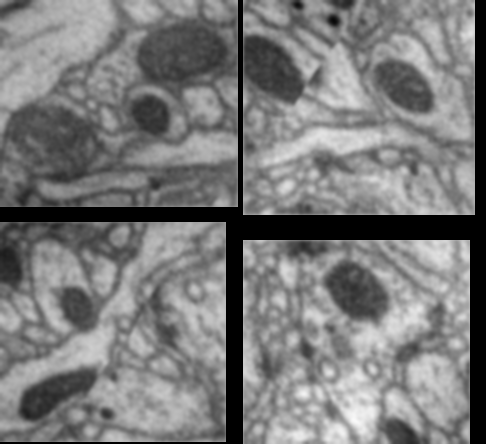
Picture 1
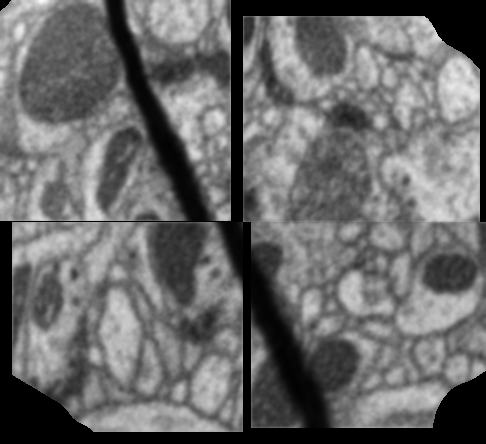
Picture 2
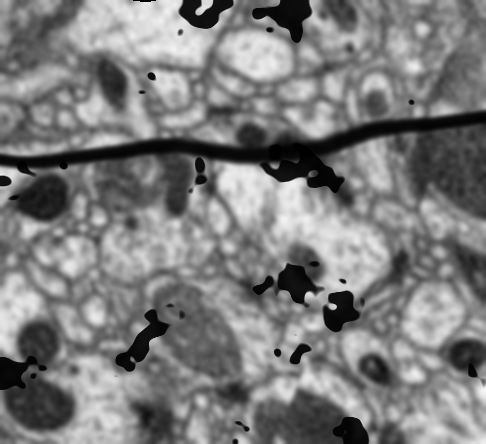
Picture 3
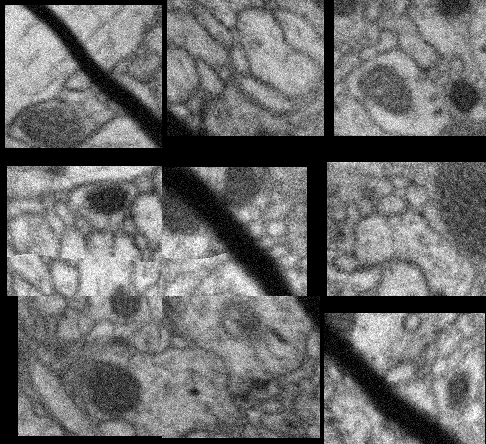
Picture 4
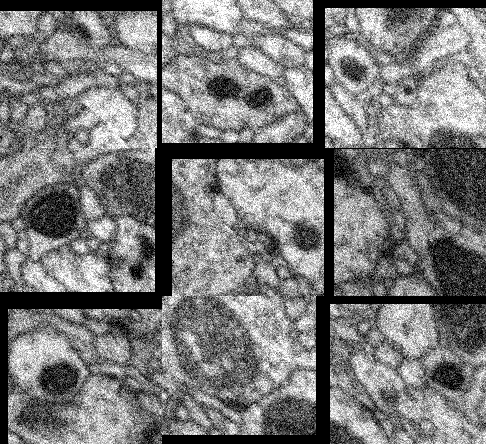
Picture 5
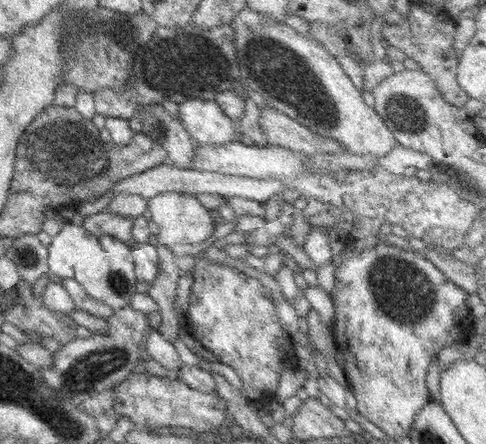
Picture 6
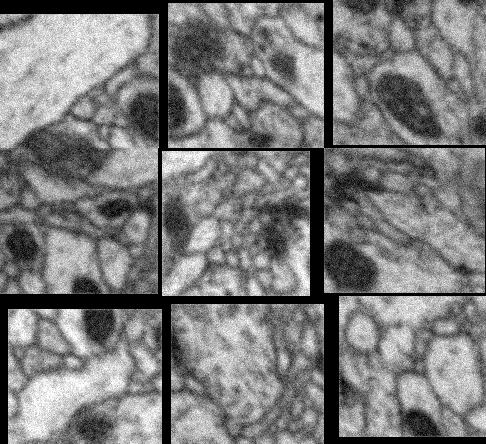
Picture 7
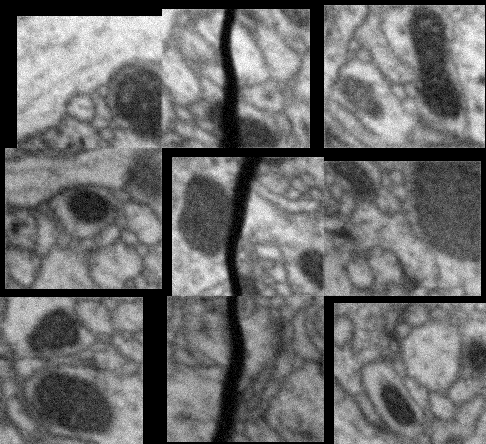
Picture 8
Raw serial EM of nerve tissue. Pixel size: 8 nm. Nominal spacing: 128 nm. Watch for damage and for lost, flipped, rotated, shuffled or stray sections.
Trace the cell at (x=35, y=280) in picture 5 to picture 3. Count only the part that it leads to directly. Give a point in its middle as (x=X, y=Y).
(x=55, y=286)

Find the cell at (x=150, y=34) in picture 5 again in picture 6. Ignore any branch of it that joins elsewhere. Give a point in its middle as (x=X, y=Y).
(x=209, y=127)

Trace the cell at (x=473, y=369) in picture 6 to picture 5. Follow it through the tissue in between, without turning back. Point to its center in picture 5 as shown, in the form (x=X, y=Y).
(x=408, y=319)

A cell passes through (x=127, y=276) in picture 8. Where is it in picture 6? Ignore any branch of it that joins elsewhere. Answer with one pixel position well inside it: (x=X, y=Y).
(x=147, y=261)

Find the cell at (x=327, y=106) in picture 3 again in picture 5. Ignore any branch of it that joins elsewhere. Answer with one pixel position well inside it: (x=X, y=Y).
(x=331, y=121)

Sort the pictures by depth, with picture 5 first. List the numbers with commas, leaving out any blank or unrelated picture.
5, 3, 2, 8, 4, 7, 1, 6

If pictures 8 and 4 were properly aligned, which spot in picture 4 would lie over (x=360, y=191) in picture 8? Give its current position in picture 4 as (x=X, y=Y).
(x=365, y=205)

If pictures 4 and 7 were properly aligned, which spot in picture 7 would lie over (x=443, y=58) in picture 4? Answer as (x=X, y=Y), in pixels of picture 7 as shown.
(x=454, y=68)

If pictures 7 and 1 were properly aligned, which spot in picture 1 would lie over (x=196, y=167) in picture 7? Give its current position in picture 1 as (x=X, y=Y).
(x=194, y=158)

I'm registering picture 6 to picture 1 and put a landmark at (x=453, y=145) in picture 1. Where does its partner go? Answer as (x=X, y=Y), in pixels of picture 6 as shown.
(x=470, y=161)

